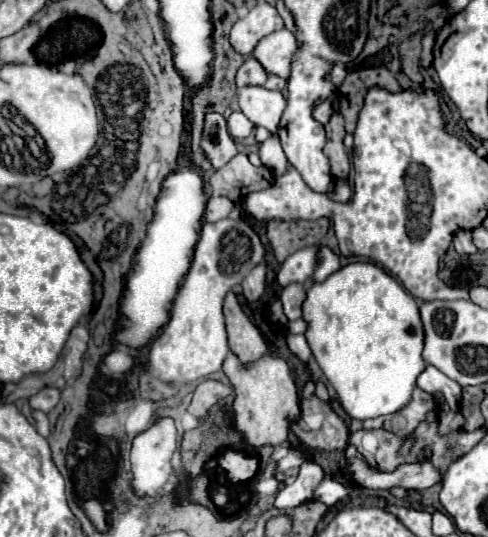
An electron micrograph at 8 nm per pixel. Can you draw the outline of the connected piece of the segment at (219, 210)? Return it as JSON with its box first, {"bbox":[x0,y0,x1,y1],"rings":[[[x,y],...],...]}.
{"bbox":[204,196,234,222],"rings":[[[212,196],[206,204],[206,212],[204,212],[204,220],[206,222],[216,222],[222,218],[228,218],[228,214],[232,212],[234,202],[224,198],[224,196]]]}

